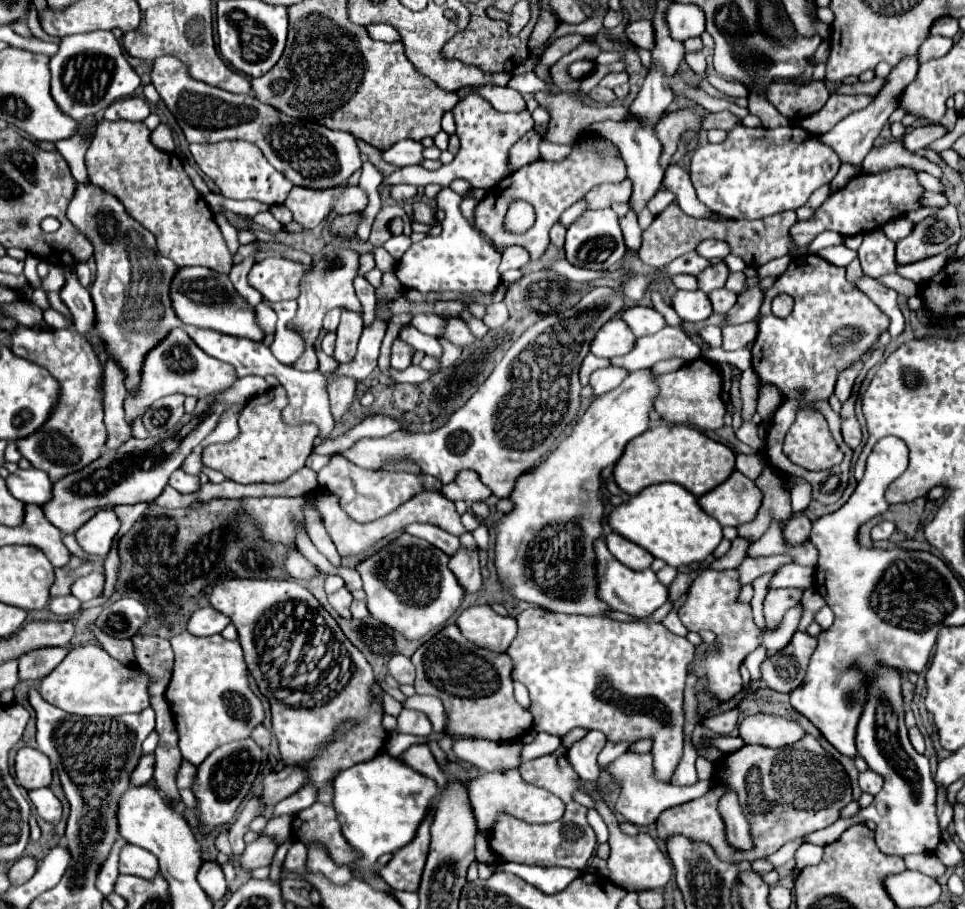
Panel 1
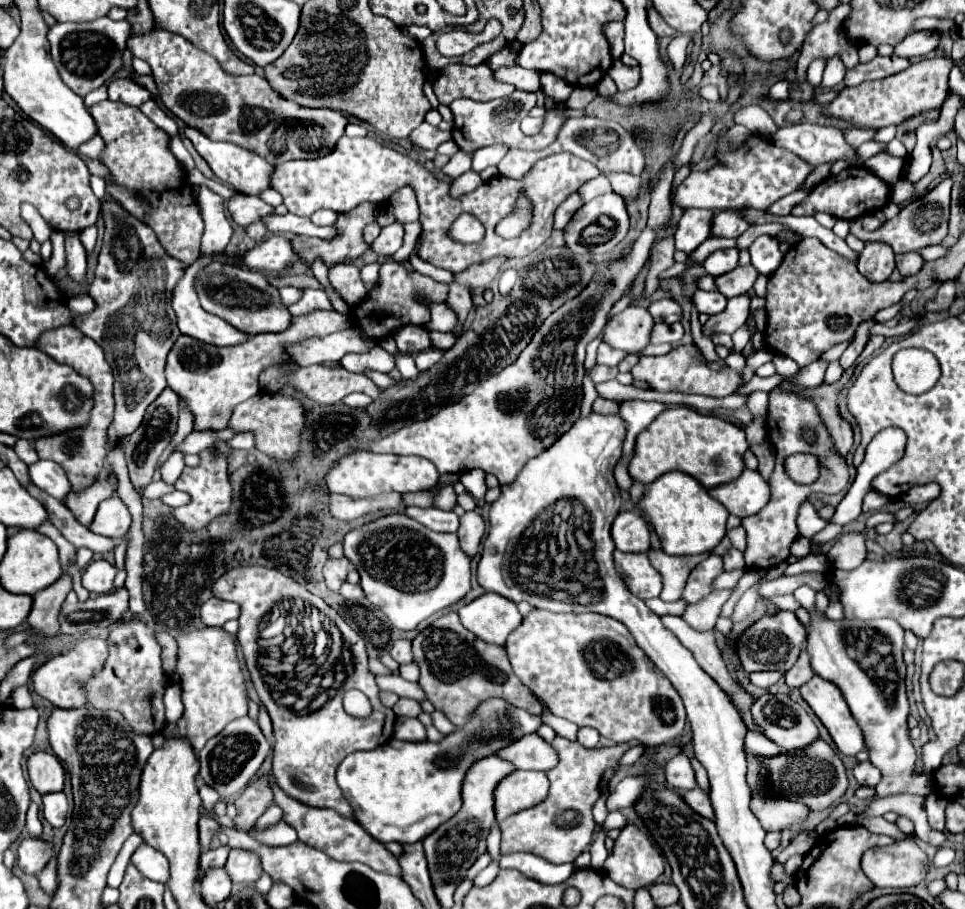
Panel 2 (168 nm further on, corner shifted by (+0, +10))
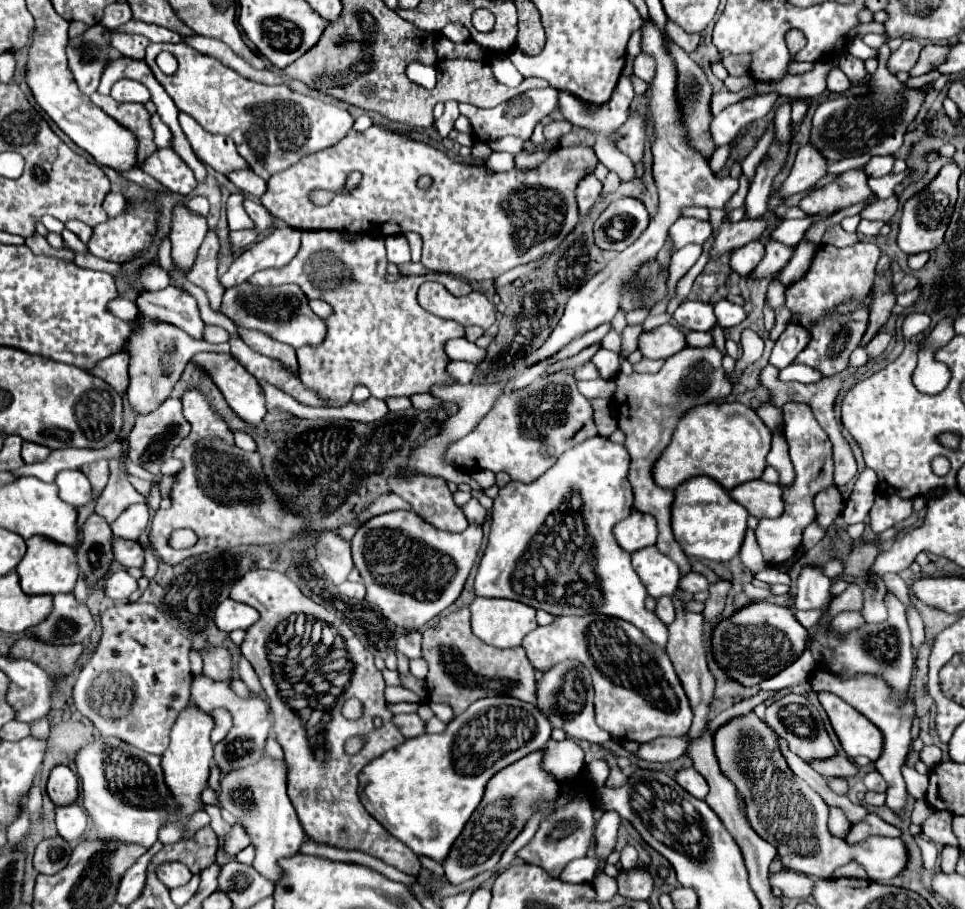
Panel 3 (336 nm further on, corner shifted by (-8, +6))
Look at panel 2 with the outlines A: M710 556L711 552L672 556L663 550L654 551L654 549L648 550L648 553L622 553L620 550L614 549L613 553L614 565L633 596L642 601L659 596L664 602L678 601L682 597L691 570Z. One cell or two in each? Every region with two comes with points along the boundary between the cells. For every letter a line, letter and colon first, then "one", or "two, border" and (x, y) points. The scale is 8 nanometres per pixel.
A: two, border (648, 553), (649, 562), (661, 578), (662, 586), (659, 595)

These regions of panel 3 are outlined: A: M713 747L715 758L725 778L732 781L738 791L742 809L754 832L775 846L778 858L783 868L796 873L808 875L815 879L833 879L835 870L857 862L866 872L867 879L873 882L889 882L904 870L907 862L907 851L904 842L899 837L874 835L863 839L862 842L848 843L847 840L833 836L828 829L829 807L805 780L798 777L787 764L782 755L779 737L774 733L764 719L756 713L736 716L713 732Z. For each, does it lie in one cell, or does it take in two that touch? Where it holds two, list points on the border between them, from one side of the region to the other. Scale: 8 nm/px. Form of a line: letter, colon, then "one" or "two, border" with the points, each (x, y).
A: one

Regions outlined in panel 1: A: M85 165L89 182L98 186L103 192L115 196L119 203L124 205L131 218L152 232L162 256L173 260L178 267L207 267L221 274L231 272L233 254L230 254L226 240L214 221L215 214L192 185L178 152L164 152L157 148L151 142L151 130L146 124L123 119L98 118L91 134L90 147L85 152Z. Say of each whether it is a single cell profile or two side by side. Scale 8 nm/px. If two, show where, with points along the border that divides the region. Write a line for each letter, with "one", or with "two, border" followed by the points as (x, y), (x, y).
A: one

